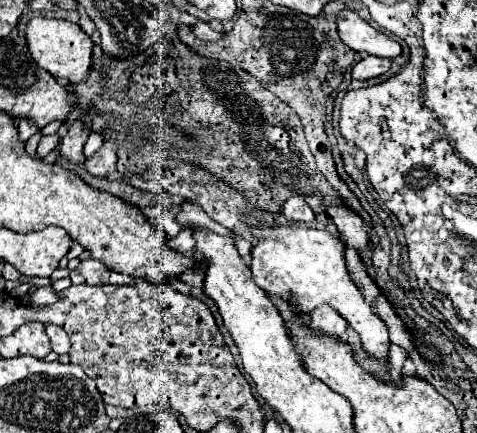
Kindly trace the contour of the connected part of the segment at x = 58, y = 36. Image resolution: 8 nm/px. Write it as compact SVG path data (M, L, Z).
M32 18L26 26L26 40L28 50L34 58L34 62L48 70L54 78L64 78L70 84L86 82L88 72L92 68L92 40L90 36L74 22L68 20L56 20L56 18Z

